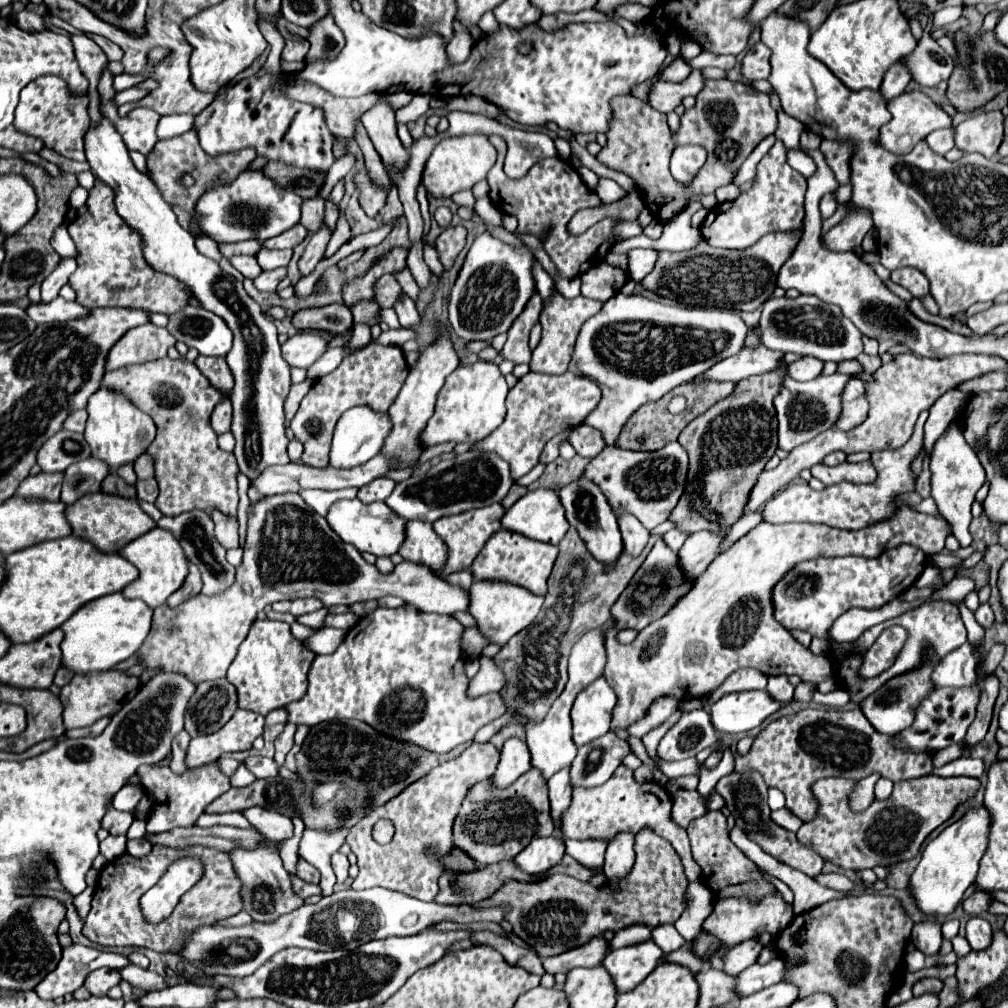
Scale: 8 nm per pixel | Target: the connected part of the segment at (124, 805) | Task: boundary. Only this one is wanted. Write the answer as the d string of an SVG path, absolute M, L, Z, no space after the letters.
M123 786L115 798L113 798L113 808L115 810L125 810L129 814L133 814L133 818L137 820L143 820L145 814L137 814L137 806L139 806L139 800L143 796L143 788L141 786Z

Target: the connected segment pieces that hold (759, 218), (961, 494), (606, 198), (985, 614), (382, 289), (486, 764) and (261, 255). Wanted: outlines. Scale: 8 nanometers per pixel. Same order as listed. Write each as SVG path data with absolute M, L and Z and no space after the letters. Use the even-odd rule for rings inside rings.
M775 140L773 148L757 166L753 188L739 194L731 202L723 202L711 208L711 212L701 224L701 234L709 246L743 250L753 246L759 238L763 238L769 232L801 230L805 218L803 210L805 190L807 190L805 178L787 164L787 148L783 146L781 140Z
M951 422L949 428L945 430L945 434L935 442L935 448L931 454L931 474L933 474L931 496L937 504L937 510L953 526L953 534L959 540L959 544L963 548L967 548L971 544L971 534L969 534L971 504L975 500L977 490L985 482L985 470L983 470L977 454L973 454L971 446L965 442L959 424Z
M601 178L601 180L599 180L599 186L597 186L595 192L597 192L597 196L599 196L605 204L617 202L617 200L621 200L621 198L627 194L617 182L607 180L607 178Z
M981 604L981 606L977 608L977 612L975 612L975 618L977 618L977 622L979 622L983 628L991 628L993 622L995 622L995 616L993 616L993 610L991 610L989 604Z
M384 274L379 278L379 286L377 286L377 304L381 308L393 308L395 302L403 296L403 290L399 286L399 282L395 280L392 274Z
M473 742L459 758L433 768L429 774L409 784L409 788L405 788L401 794L389 800L389 804L377 806L347 836L347 844L351 846L351 852L357 856L359 866L359 874L353 880L351 888L367 890L373 886L383 886L423 902L433 902L439 892L437 880L445 872L445 868L441 868L441 864L437 864L427 854L427 848L431 846L437 848L439 852L449 852L449 848L453 846L451 826L469 786L493 776L497 764L499 764L499 750L493 744ZM379 818L389 818L395 826L395 836L385 846L377 844L371 838L371 824Z
M259 248L259 252L255 254L257 264L261 266L261 270L275 270L281 266L287 266L291 260L291 250L269 250L269 248Z

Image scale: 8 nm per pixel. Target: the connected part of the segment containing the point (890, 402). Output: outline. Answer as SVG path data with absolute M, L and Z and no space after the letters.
M899 354L893 362L883 364L873 376L875 382L867 384L867 398L871 402L869 418L849 430L843 432L839 428L821 432L815 436L811 442L805 442L791 450L791 454L781 460L781 464L773 470L763 470L761 476L757 478L757 484L749 492L749 500L745 506L745 512L755 512L759 510L767 500L771 500L779 490L783 490L791 480L799 476L803 468L811 468L819 464L827 454L831 452L877 452L885 448L899 448L903 446L909 436L913 434L913 426L923 410L929 410L947 390L957 388L959 384L973 380L975 376L983 376L993 370L1005 370L1007 362L997 356L983 356L983 354L959 354L959 356L949 356L949 358L921 358L915 354Z

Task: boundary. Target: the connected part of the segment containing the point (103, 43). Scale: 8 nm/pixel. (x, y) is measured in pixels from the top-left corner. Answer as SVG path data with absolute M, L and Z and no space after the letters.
M91 36L91 40L95 40L99 46L101 46L101 50L107 54L107 58L109 58L109 62L113 62L113 60L121 60L121 56L123 56L123 52L121 52L121 48L117 46L117 44L113 44L113 42L109 42L109 40L105 40L103 36Z

